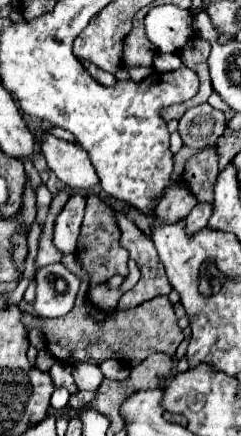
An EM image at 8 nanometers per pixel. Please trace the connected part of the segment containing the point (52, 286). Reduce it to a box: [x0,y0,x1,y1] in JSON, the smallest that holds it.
[30,265,80,317]

